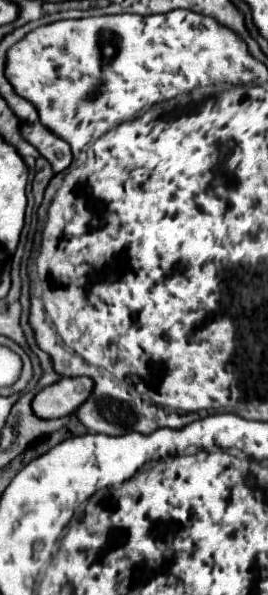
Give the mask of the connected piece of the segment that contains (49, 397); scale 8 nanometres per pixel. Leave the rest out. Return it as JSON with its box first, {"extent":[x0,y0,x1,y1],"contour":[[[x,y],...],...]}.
{"extent":[34,377,94,419],"contour":[[[62,377],[58,383],[48,385],[34,397],[36,413],[56,419],[72,415],[92,395],[94,381],[90,377]]]}

